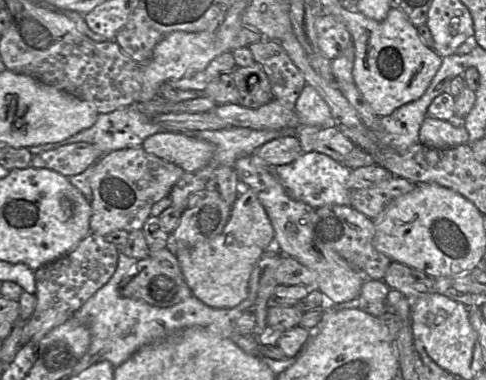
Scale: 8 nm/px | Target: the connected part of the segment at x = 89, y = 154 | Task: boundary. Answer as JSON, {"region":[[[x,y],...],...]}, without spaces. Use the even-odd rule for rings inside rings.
{"region":[[[77,142],[34,155],[30,165],[56,171],[68,178],[84,172],[102,156],[96,146]]]}

